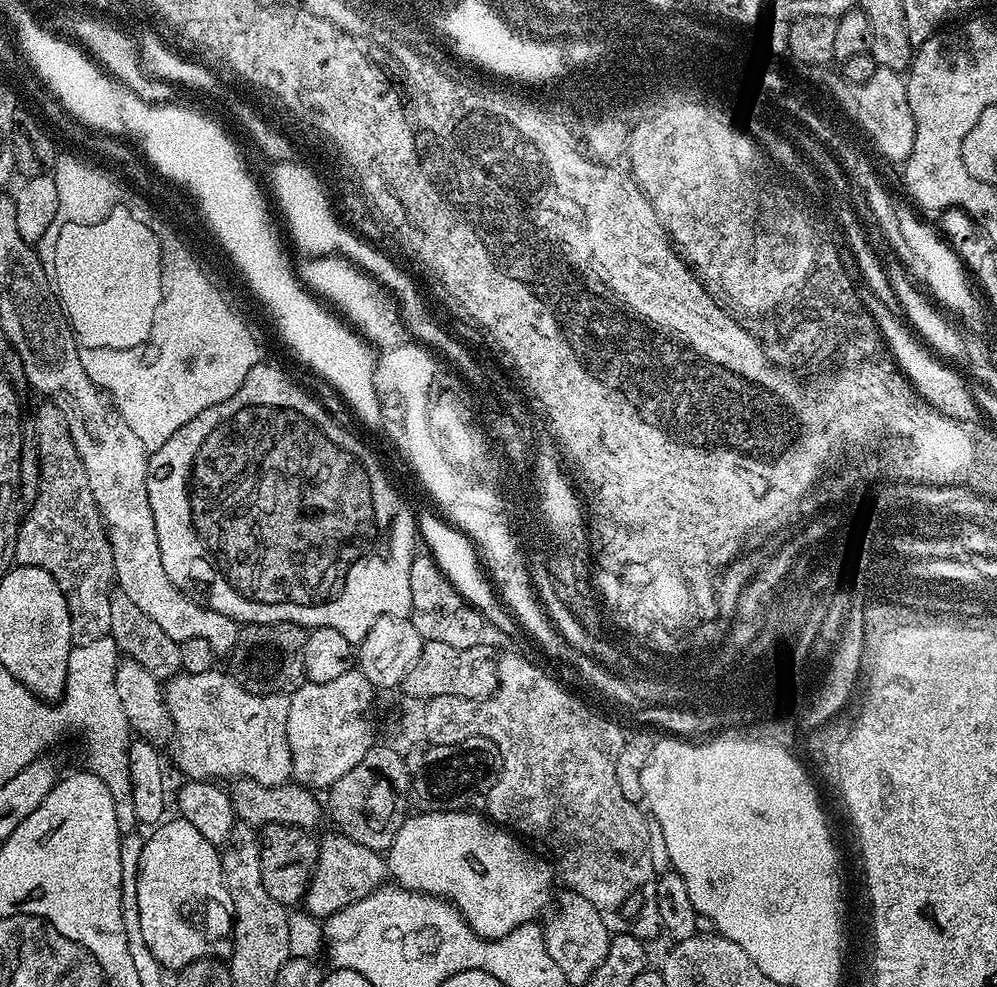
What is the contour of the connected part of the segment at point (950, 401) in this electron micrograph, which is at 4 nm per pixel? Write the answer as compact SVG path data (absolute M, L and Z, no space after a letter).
M879 310L877 317L881 321L880 337L884 339L888 345L889 352L896 359L896 364L903 370L907 383L912 383L916 387L915 395L937 408L944 415L948 415L955 420L971 420L975 421L978 416L976 400L972 396L972 388L957 373L955 367L949 366L943 359L937 358L917 337L914 335L913 329L909 327L904 320L894 320L892 316L888 316L885 312Z

